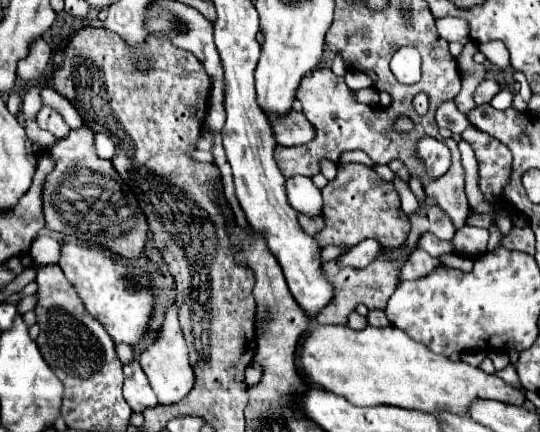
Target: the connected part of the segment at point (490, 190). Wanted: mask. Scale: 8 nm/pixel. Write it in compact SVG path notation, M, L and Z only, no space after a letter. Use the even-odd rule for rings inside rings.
M468 125L462 133L462 139L470 143L470 147L476 153L478 159L478 187L486 201L498 203L504 191L504 185L508 183L508 173L512 165L512 153L510 149L496 141L494 137L488 137L488 133L478 131L474 125Z

